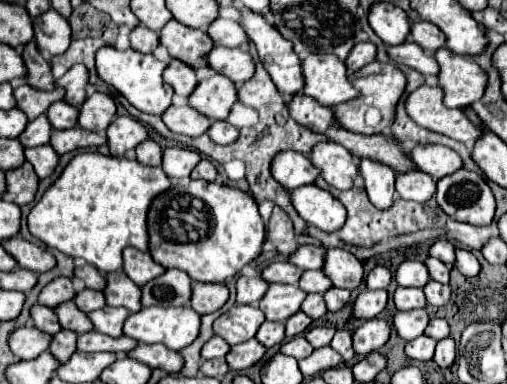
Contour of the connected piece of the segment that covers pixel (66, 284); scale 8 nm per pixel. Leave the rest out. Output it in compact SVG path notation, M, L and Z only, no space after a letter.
M56 277L52 279L38 295L38 303L46 307L54 307L58 303L64 303L76 295L72 281L68 277Z

